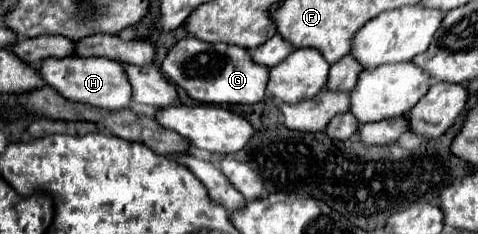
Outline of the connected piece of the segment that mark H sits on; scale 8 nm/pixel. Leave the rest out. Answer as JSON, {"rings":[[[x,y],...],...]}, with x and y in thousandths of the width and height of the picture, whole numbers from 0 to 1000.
{"rings":[[[138,239],[138,248],[96,248],[79,274],[84,333],[109,368],[130,419],[159,436],[159,444],[188,444],[201,462],[222,470],[255,470],[276,427],[276,376],[259,299],[247,265],[222,248],[167,248],[167,239]]]}

